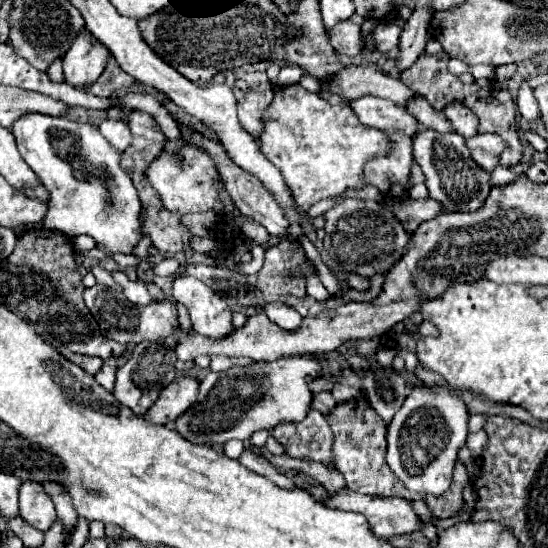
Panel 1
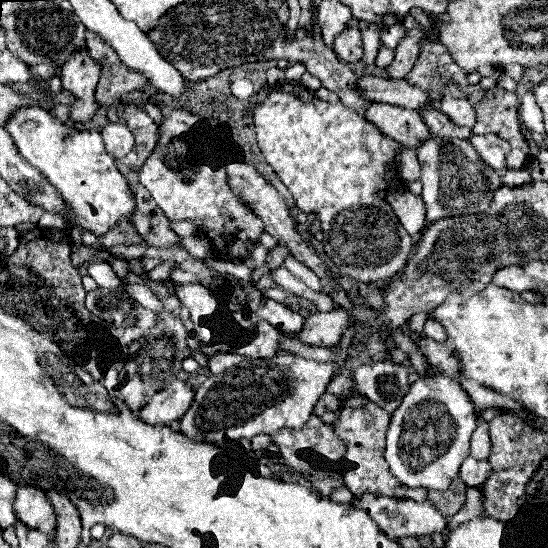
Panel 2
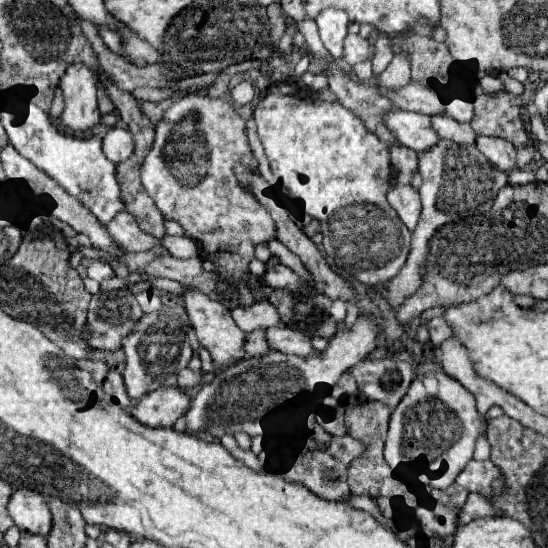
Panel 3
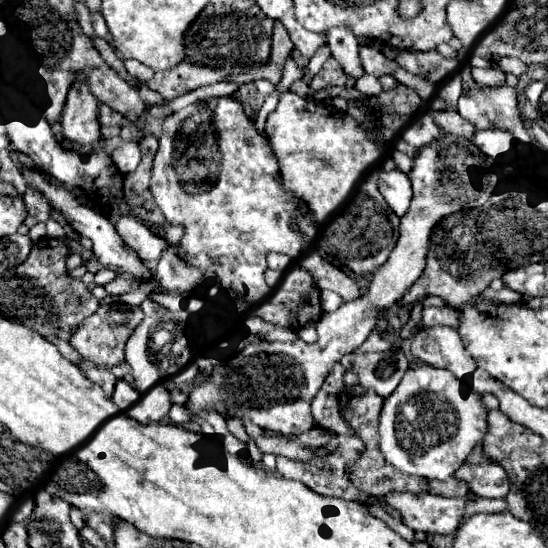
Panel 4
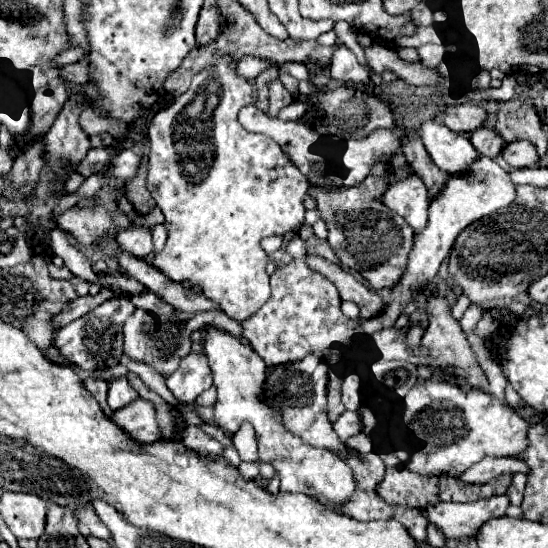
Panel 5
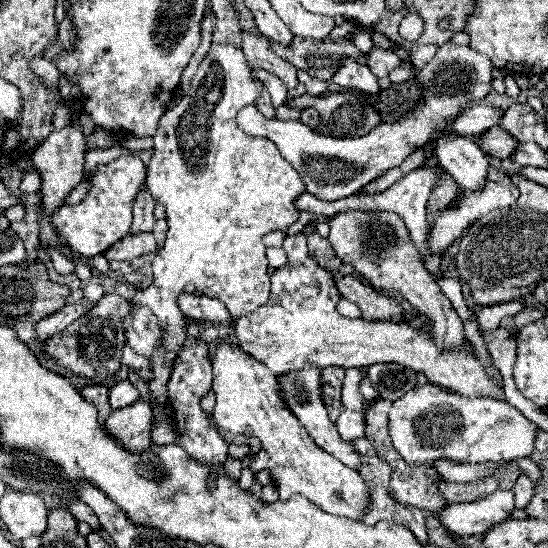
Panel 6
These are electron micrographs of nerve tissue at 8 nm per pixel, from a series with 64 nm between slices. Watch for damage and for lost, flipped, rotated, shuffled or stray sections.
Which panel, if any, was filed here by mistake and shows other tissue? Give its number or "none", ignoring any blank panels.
none

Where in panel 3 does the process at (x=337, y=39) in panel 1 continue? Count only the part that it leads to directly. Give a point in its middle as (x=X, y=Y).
(x=356, y=50)

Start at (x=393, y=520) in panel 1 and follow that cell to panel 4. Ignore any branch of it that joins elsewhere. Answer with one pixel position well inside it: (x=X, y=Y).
(x=425, y=513)

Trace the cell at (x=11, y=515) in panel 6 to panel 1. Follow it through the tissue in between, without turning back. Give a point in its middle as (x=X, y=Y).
(x=37, y=508)

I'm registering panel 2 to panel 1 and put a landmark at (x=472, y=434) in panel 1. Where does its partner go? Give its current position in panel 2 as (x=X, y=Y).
(x=472, y=434)

